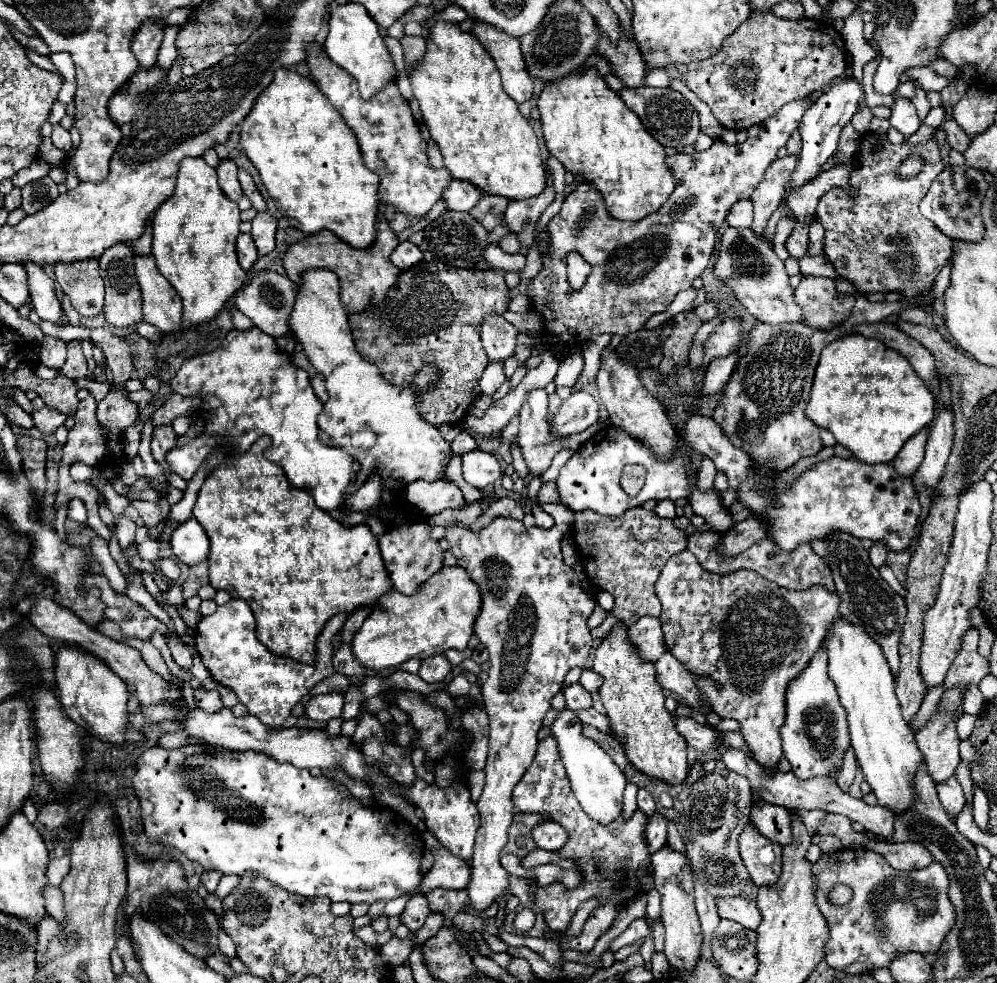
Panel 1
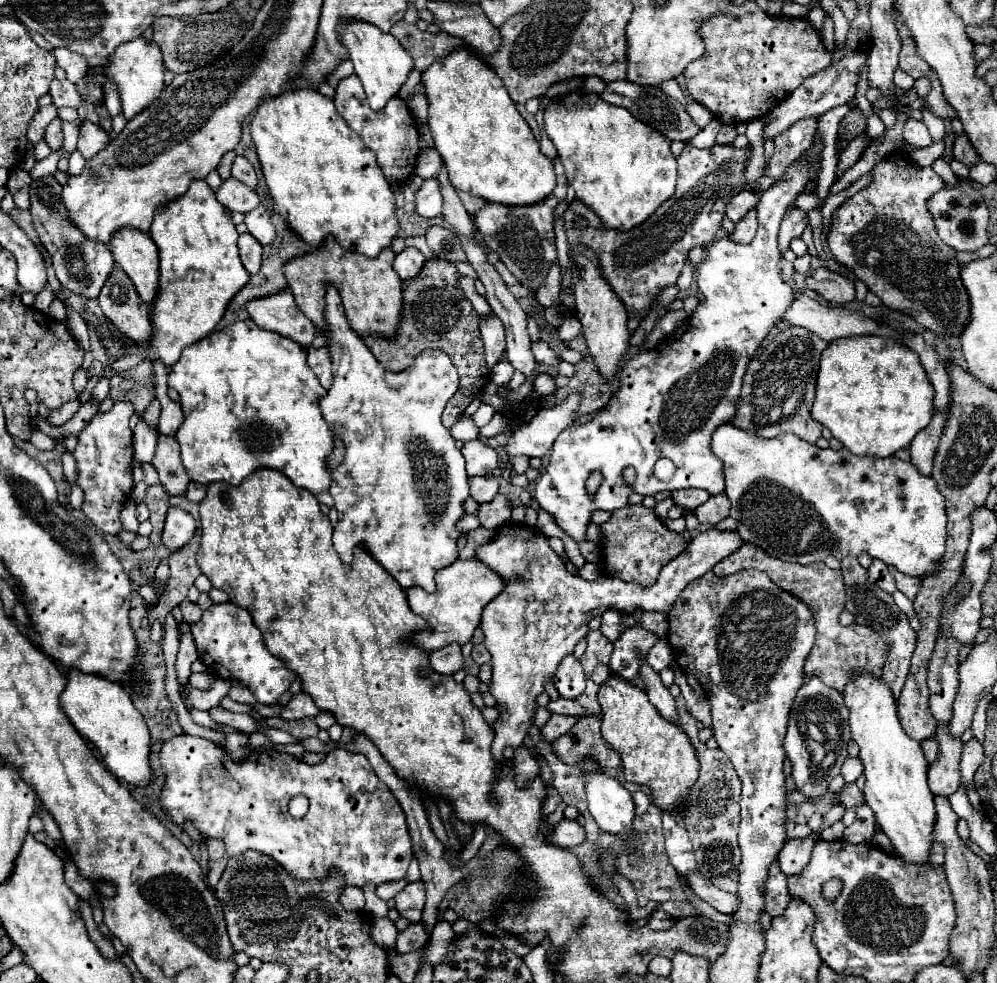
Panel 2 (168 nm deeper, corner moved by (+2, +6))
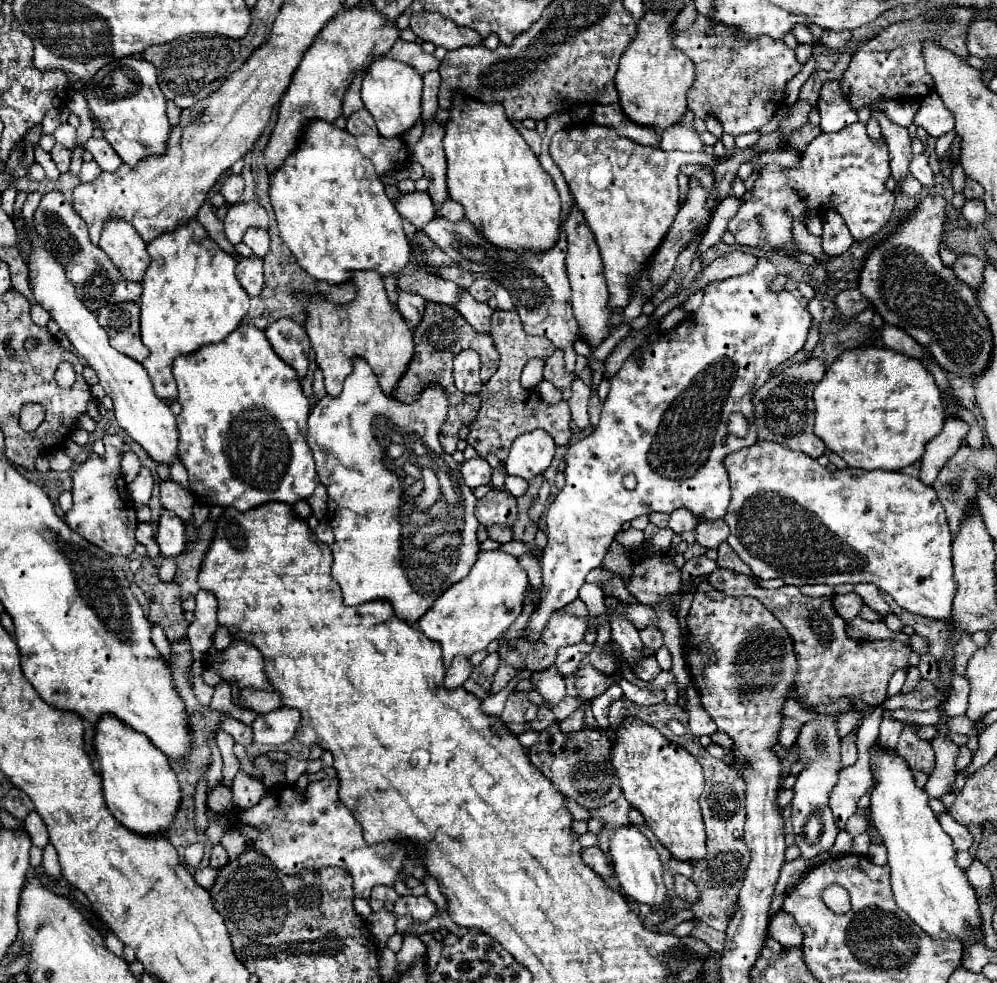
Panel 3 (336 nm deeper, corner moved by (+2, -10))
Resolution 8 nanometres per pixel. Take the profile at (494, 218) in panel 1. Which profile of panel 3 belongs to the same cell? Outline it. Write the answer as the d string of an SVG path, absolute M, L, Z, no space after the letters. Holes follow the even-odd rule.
M447 200L445 206L441 210L437 210L437 216L443 216L443 218L453 220L453 222L459 222L459 220L465 218L465 210L455 200Z

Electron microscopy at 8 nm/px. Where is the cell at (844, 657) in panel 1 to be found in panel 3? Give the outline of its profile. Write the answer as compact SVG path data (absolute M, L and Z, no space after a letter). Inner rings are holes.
M875 742L869 748L869 764L875 780L869 814L889 854L895 902L933 938L959 938L967 942L965 924L977 926L981 922L975 890L967 882L965 872L957 868L951 838L929 808L925 790L915 784L913 770L891 748L883 748Z

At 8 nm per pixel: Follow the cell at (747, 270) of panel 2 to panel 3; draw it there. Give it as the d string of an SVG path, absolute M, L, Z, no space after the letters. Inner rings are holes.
M757 258L757 264L755 268L749 272L749 274L743 274L743 276L737 276L737 278L729 278L729 280L715 280L713 284L709 284L709 288L705 288L705 296L703 296L703 304L691 312L687 316L687 320L683 320L681 324L677 324L671 332L663 334L653 346L647 346L645 352L643 352L643 362L641 364L635 364L633 356L623 364L623 368L611 378L611 390L605 398L605 406L601 410L601 420L599 424L595 426L595 430L591 434L587 434L585 438L573 442L567 446L567 452L565 452L565 486L557 492L557 496L553 498L553 502L549 504L547 508L547 514L545 514L545 534L549 538L545 550L543 550L543 558L541 558L541 566L543 566L543 588L541 588L541 600L539 600L539 608L537 612L531 616L529 620L529 628L527 628L527 636L531 640L537 640L543 632L543 626L549 618L549 614L569 602L573 602L577 598L577 590L583 586L585 582L585 576L601 566L601 560L609 548L609 544L613 542L613 536L621 530L623 522L629 522L641 514L651 514L651 512L667 512L671 514L673 510L677 508L687 508L691 510L693 514L697 514L699 518L709 518L709 520L717 520L717 518L723 518L725 512L727 512L727 506L729 506L729 500L731 500L731 490L729 490L729 480L727 480L727 470L723 468L723 458L735 450L741 450L741 448L747 448L751 446L757 436L755 434L749 434L745 438L735 438L729 430L727 430L727 424L729 424L729 416L733 412L739 412L743 416L751 416L753 418L753 404L751 404L751 396L755 390L759 390L769 378L771 378L771 372L783 364L787 358L795 356L803 346L805 346L805 340L807 340L807 332L813 324L813 318L809 314L809 310L803 306L801 300L797 300L789 290L781 290L781 292L773 292L771 290L771 282L777 278L777 268L767 260L767 258ZM627 474L633 474L637 478L637 488L635 490L627 490L623 486L623 478Z

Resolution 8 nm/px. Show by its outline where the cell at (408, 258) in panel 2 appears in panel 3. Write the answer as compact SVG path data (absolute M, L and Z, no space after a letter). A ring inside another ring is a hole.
M397 290L399 294L399 300L397 300L397 306L399 306L399 312L403 314L405 320L409 320L413 326L419 324L421 316L423 316L423 310L425 310L425 298L417 296L415 292L407 292L407 290Z

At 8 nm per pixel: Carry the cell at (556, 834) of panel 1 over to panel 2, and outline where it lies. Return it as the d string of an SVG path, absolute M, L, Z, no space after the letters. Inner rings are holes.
M561 820L555 830L553 836L549 838L551 844L557 844L561 848L573 848L583 844L587 838L587 832L583 826L579 826L575 820Z

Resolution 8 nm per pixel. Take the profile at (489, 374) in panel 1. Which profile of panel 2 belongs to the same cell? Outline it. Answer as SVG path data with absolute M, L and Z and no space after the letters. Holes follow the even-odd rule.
M491 314L491 316L481 320L479 332L481 332L483 344L485 344L487 366L493 368L505 350L505 328L503 328L501 320L495 314Z

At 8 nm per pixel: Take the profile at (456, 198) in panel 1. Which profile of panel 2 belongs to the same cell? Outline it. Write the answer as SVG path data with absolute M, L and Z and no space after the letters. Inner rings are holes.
M429 178L423 182L423 186L417 190L415 196L415 212L423 218L435 218L441 212L441 190L435 178Z

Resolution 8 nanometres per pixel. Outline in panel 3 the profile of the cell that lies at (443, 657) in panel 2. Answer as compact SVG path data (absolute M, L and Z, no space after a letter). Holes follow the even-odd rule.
M455 656L451 666L445 672L445 688L449 688L449 690L459 688L469 678L471 670L473 668L471 668L471 664L469 664L469 660L465 656Z

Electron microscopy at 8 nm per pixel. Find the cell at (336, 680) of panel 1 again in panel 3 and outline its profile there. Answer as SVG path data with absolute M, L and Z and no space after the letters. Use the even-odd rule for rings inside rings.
M243 690L241 692L241 702L245 704L245 708L251 708L259 714L265 714L269 710L279 710L283 708L281 704L283 696L275 690L271 692L255 692L255 690Z

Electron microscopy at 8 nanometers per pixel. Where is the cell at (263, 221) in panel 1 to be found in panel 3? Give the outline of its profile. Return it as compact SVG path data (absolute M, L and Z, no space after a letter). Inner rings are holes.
M249 228L249 230L245 232L245 236L243 236L243 242L245 242L259 258L263 258L263 256L269 252L269 244L271 244L269 234L267 234L265 228Z

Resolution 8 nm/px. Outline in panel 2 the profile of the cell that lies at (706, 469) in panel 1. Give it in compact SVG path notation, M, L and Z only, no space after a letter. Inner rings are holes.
M675 490L671 494L671 500L675 506L693 512L697 506L701 506L703 502L709 500L709 494L701 492L701 490Z

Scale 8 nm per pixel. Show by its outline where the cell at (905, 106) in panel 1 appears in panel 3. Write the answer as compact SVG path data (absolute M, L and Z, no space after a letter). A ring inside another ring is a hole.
M921 152L915 154L911 164L909 164L909 172L923 184L923 186L933 186L933 170L929 166L929 154Z

